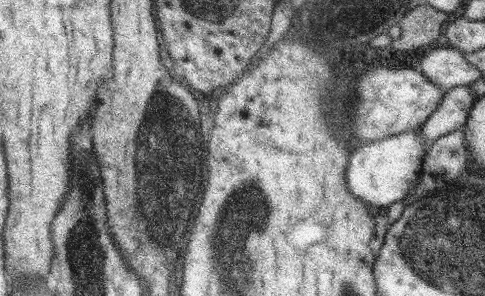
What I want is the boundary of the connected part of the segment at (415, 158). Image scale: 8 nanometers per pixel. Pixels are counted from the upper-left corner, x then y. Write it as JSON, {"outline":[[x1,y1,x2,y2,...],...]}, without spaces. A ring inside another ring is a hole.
{"outline":[[409,130,402,134,375,141,357,144,349,154,345,166,345,183,351,194,361,199,367,206,389,206,392,202,401,201,411,194,421,172,421,160,427,152,423,139,418,136,420,130]]}

